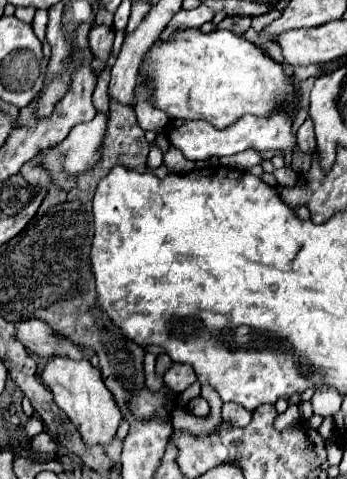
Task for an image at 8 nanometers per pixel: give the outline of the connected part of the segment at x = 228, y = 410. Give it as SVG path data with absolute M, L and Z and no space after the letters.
M223 404L223 420L231 426L245 426L251 420L251 412L243 410L239 404Z

